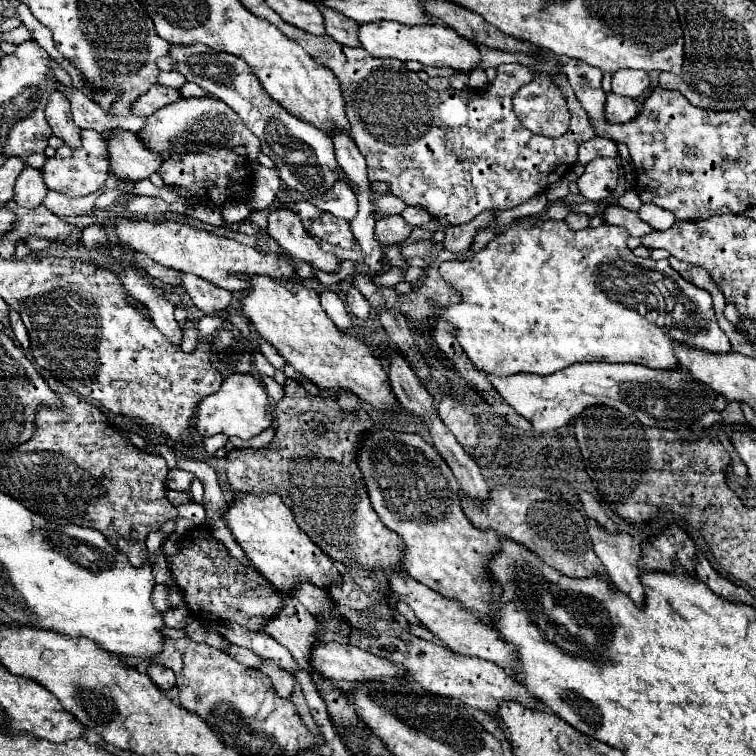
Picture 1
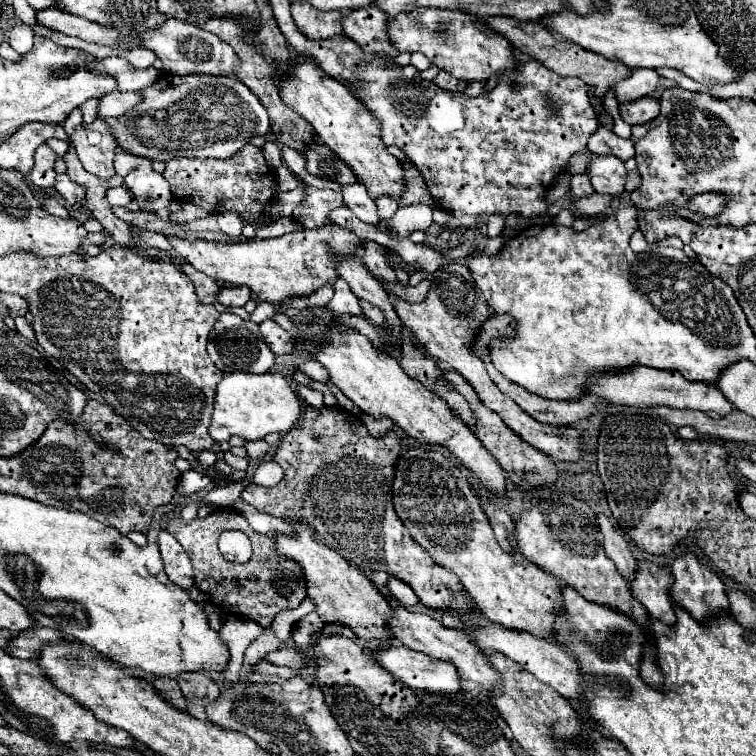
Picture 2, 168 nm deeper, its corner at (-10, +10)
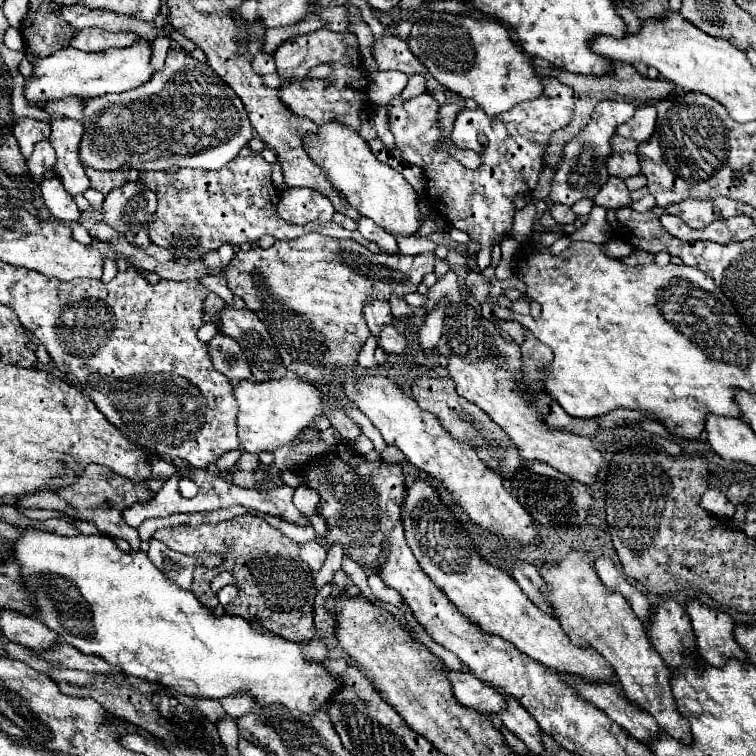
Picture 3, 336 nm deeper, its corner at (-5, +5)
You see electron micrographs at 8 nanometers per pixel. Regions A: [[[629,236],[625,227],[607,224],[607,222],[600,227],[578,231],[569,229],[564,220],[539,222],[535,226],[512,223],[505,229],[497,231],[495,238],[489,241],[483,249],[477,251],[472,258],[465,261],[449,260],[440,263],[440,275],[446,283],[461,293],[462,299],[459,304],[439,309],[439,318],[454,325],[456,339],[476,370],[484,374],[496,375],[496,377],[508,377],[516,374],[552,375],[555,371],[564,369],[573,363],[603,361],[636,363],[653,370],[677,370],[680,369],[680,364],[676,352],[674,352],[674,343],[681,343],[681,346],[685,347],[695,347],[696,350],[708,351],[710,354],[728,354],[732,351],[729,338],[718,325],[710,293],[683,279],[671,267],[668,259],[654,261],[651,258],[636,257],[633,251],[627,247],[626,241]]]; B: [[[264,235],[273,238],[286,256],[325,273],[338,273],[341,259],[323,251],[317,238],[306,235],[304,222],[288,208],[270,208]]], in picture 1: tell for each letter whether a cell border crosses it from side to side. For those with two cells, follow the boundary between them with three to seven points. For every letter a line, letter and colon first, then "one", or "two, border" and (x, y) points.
A: one
B: one

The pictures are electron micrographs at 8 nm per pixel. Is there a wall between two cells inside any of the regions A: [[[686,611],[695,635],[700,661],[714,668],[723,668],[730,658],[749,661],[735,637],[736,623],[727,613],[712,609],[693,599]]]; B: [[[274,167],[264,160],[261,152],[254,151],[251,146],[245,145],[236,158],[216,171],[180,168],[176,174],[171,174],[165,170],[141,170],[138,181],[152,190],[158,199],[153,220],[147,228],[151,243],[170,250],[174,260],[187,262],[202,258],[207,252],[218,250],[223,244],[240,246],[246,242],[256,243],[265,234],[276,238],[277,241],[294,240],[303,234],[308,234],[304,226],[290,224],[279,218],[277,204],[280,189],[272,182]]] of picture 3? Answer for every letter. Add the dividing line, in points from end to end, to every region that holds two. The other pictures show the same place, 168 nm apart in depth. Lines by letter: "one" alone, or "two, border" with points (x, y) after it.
A: one
B: one

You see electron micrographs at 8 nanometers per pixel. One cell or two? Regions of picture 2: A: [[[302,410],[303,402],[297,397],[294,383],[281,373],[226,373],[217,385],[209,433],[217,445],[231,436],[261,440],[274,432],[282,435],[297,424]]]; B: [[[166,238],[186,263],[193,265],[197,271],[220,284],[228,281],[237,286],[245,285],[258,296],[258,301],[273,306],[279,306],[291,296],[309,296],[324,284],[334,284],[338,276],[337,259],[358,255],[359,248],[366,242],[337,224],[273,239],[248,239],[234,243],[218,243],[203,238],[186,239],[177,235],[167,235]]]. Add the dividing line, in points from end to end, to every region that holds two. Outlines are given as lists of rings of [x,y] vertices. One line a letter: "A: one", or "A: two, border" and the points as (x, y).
A: one
B: one

